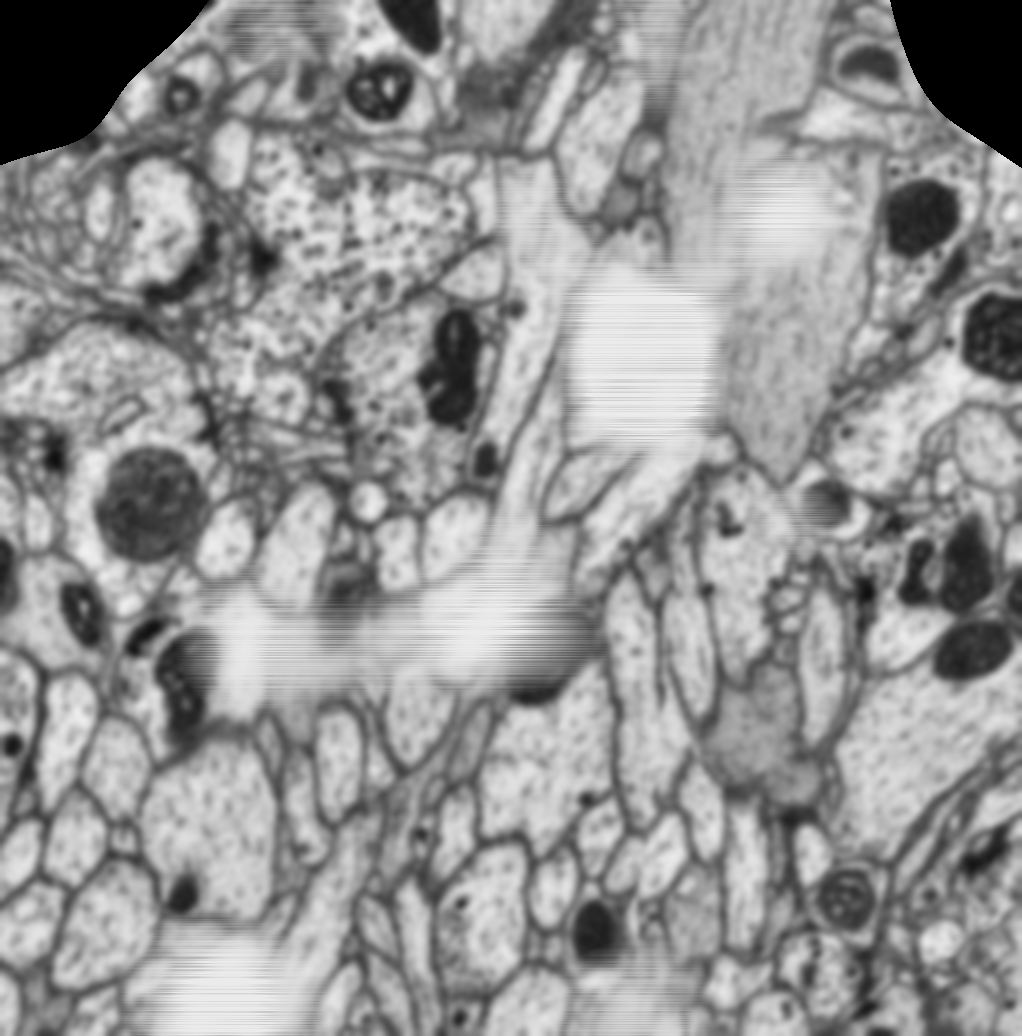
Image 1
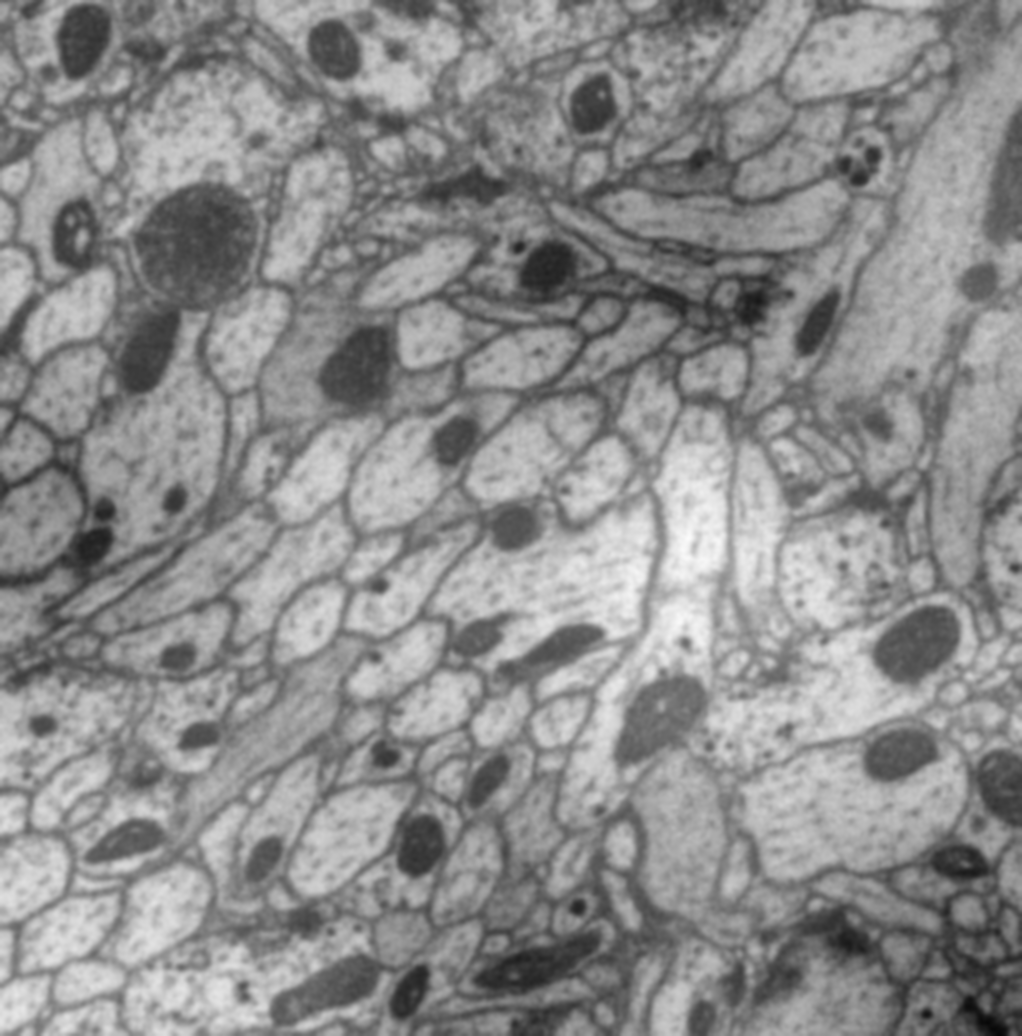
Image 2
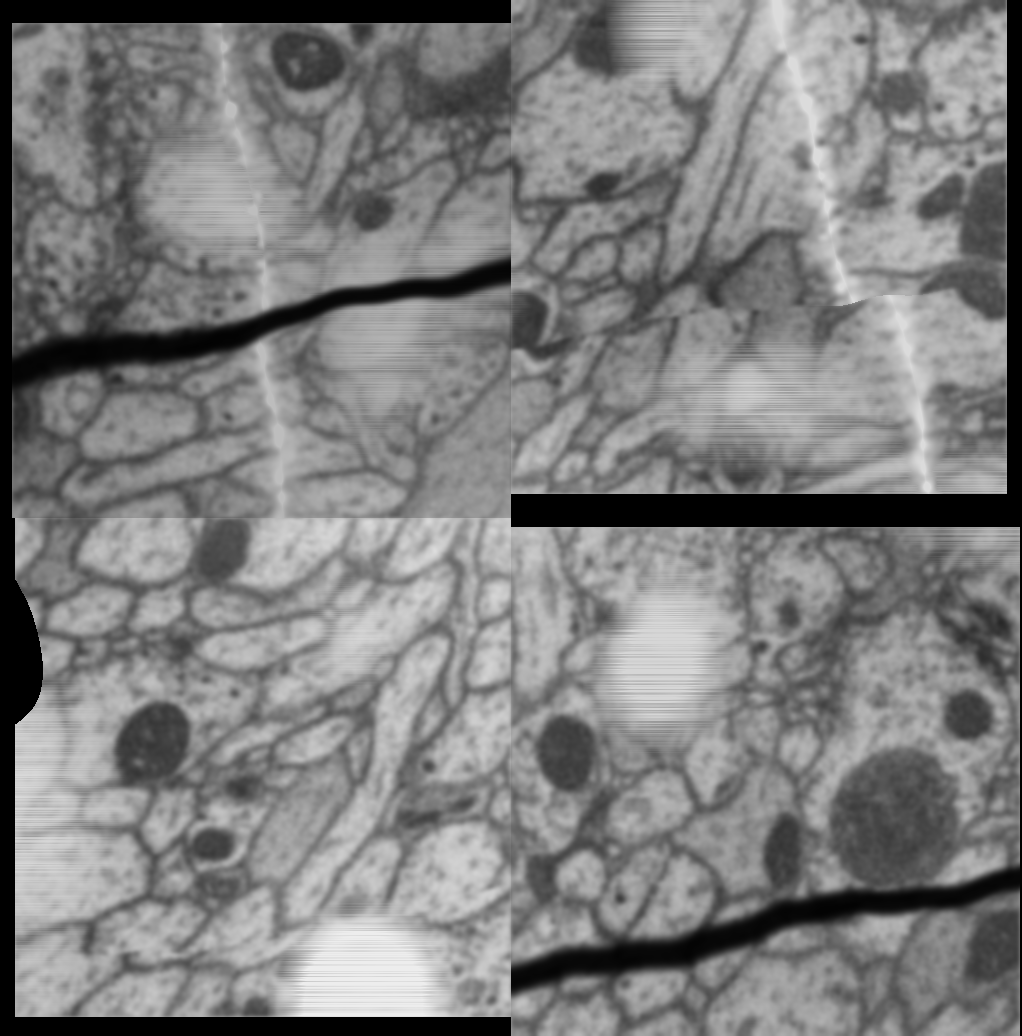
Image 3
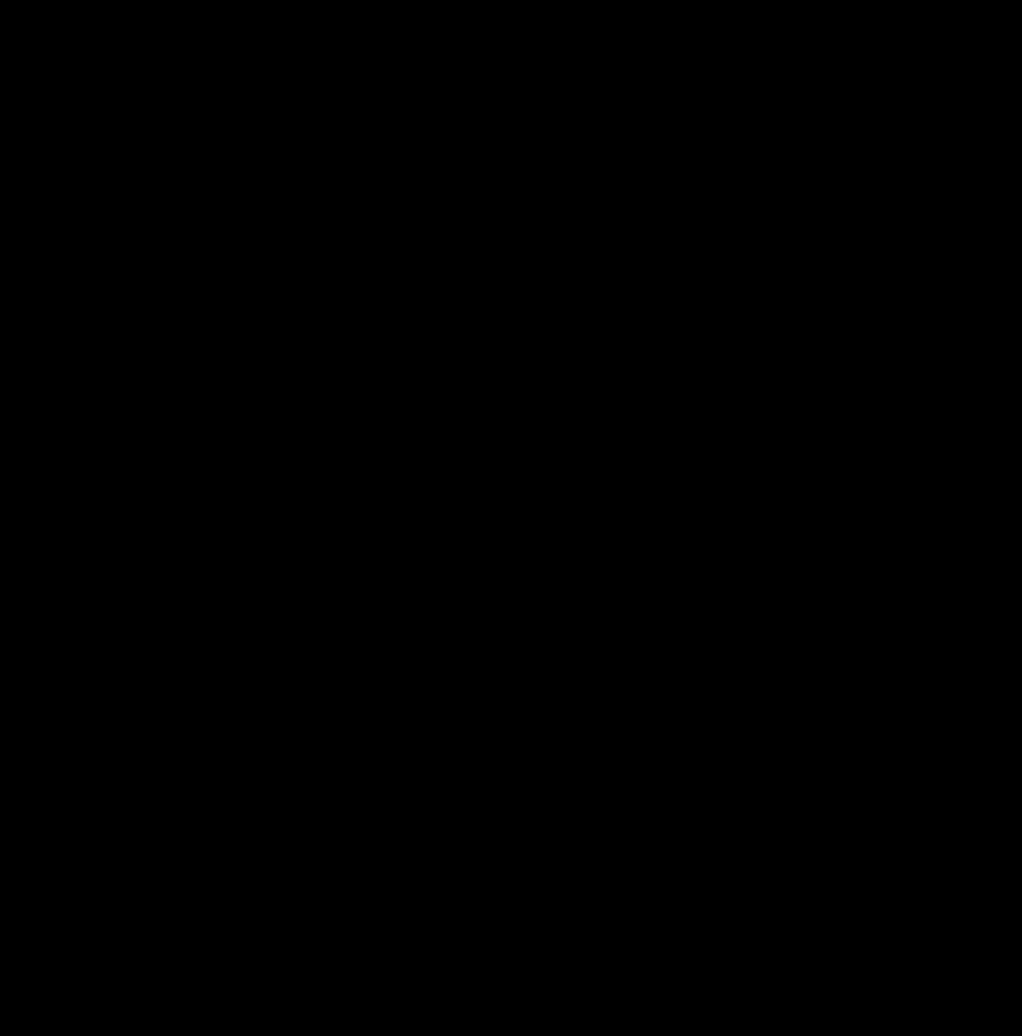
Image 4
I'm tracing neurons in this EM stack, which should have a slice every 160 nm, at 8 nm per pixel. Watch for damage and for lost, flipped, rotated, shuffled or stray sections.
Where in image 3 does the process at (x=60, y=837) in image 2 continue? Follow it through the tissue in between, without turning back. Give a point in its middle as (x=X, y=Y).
(x=71, y=874)

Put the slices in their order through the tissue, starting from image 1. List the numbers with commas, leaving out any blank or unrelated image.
1, 3, 2

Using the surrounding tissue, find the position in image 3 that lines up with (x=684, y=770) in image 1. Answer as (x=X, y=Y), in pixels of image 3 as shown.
(x=642, y=264)

